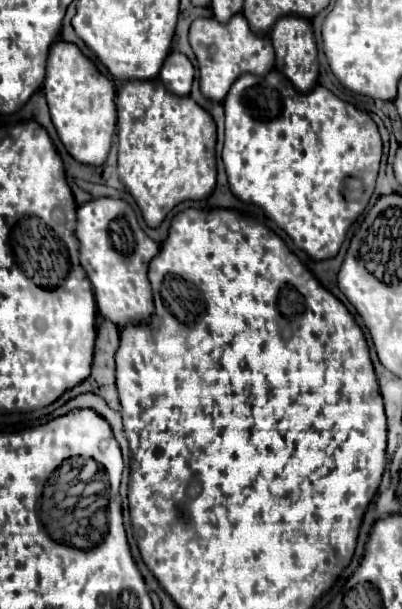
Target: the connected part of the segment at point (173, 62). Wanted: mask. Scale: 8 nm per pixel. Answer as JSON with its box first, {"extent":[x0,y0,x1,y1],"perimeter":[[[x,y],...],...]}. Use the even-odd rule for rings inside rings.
{"extent":[160,51,194,95],"perimeter":[[[172,51],[164,61],[160,79],[174,95],[188,95],[194,81],[194,65],[186,55]]]}

